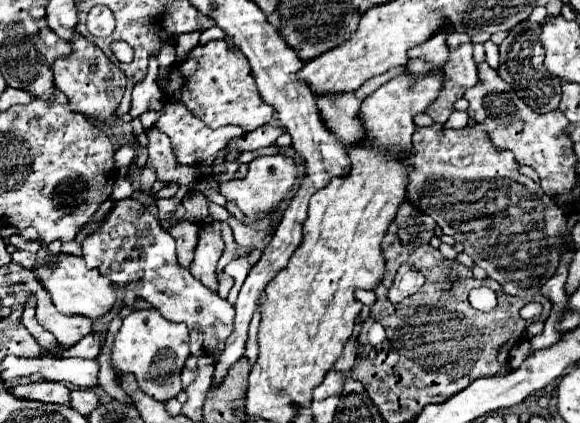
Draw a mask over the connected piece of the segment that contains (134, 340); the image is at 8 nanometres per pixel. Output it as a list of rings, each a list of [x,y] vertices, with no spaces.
[[[156,308],[134,310],[124,318],[120,332],[114,336],[112,368],[118,376],[134,374],[144,394],[158,402],[168,402],[184,390],[180,374],[188,356],[188,328],[184,324],[168,322]]]

